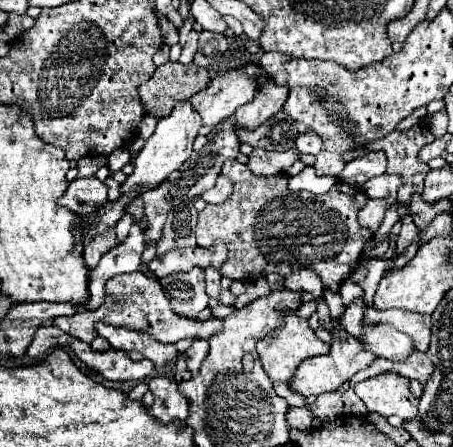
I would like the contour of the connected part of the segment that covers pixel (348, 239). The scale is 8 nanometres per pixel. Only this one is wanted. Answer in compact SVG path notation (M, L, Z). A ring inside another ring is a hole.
M226 161L224 165L222 165L222 175L224 177L228 177L232 183L234 183L234 191L232 191L232 195L224 201L224 203L220 203L220 205L206 205L200 213L198 213L198 225L196 225L196 239L198 239L198 245L200 247L212 247L214 245L214 241L216 239L222 239L224 243L226 243L226 247L228 247L228 259L224 261L224 265L222 265L222 275L224 277L228 277L228 279L238 279L238 281L246 281L246 283L254 283L254 281L258 281L258 279L266 279L270 273L278 273L280 277L288 277L288 275L292 275L292 273L296 273L298 269L302 269L302 267L306 267L306 269L310 269L310 271L314 271L320 279L322 279L322 285L326 287L326 289L330 289L330 291L338 291L340 289L340 285L344 283L344 279L350 275L350 271L354 271L356 267L358 267L358 259L362 257L362 251L364 251L364 243L366 243L366 239L368 237L372 237L372 233L370 231L366 231L364 227L360 227L358 225L358 211L366 205L366 193L362 191L362 189L358 189L358 187L352 187L352 185L348 185L348 183L338 183L338 185L334 185L328 193L324 193L324 195L314 195L314 193L300 193L300 191L290 191L288 189L288 177L286 177L286 173L278 173L278 175L268 175L268 177L264 177L264 175L254 175L246 165L242 165L242 163L238 163L238 161Z

